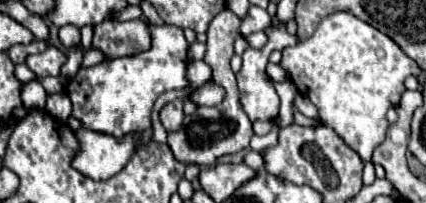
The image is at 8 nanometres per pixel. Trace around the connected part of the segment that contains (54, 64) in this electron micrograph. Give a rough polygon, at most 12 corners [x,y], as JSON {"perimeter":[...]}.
{"perimeter":[[53,45],[29,55],[27,67],[37,77],[59,75],[67,57]]}

